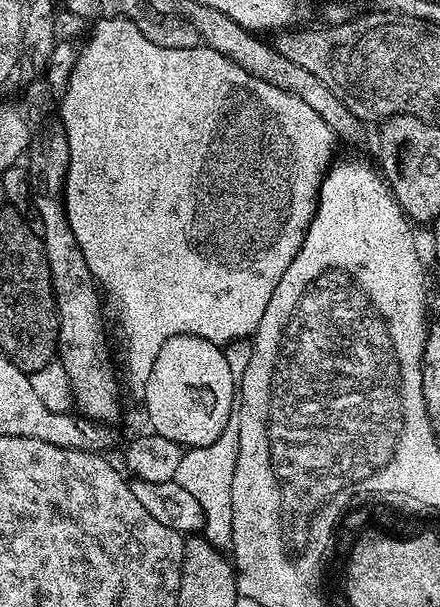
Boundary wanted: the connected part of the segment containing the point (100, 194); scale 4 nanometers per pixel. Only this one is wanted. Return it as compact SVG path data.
M109 16L99 19L93 26L96 27L93 28L92 35L88 38L88 43L84 47L83 45L79 47L73 70L70 72L67 82L62 86L64 99L60 102L60 122L64 125L62 133L68 141L68 172L64 176L62 201L64 203L64 212L68 217L68 223L74 234L74 240L78 242L78 248L82 250L82 256L90 268L92 278L103 294L107 311L109 308L118 326L120 334L120 364L122 366L120 374L123 383L125 380L129 390L138 396L144 391L144 386L147 384L149 374L152 371L152 365L162 348L162 344L176 334L193 334L199 338L205 338L208 342L217 344L232 342L235 338L245 338L245 340L248 340L255 335L258 324L262 320L261 310L264 310L264 304L268 300L269 291L272 291L273 286L276 284L276 278L279 278L281 271L288 264L288 259L292 258L292 254L295 253L296 247L300 243L300 235L304 231L304 223L313 217L316 211L316 199L320 197L320 182L326 173L324 150L319 146L319 142L323 140L324 134L326 135L328 125L326 120L322 120L322 116L318 116L318 112L314 112L314 108L310 108L310 104L305 104L303 100L298 100L298 96L294 96L290 92L282 92L282 88L274 88L274 84L270 84L266 80L258 80L254 76L250 76L243 68L234 65L225 54L218 52L214 48L203 44L195 44L196 46L159 46L158 43L151 42L128 18Z

